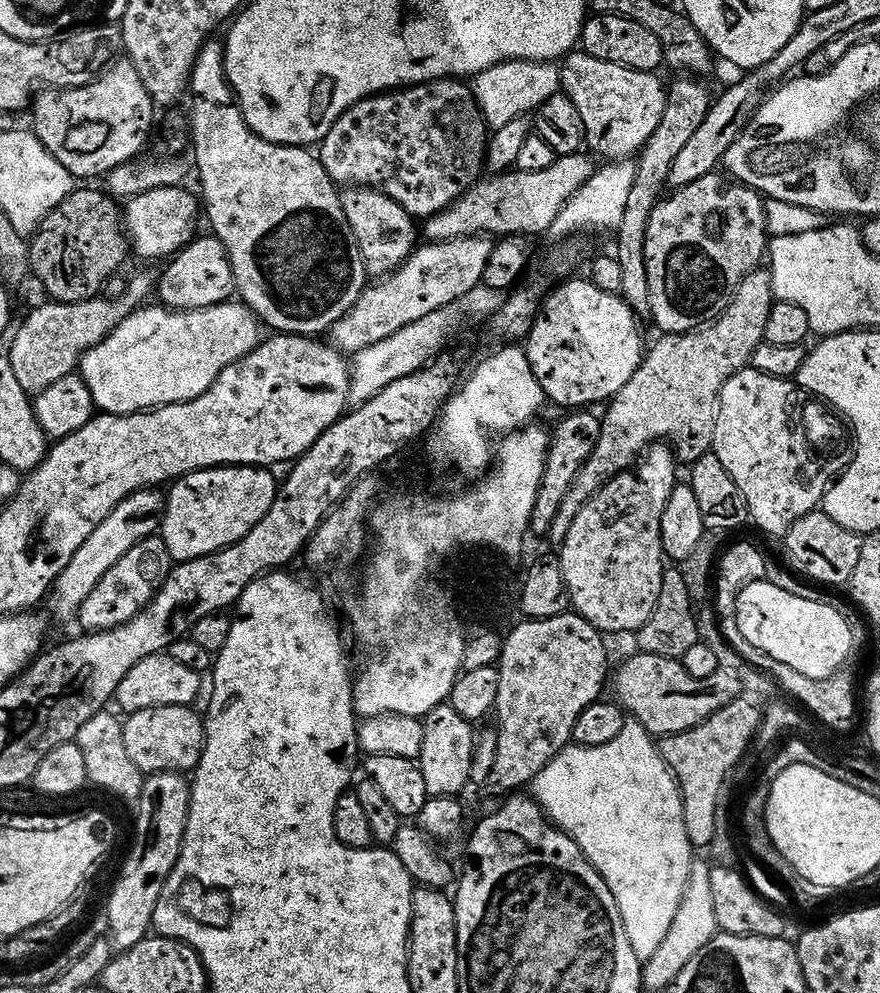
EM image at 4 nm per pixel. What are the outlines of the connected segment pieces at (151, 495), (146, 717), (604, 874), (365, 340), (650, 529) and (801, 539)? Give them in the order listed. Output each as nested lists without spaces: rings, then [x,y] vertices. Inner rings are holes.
[[[147,488],[128,496],[115,508],[106,520],[94,530],[82,548],[74,554],[66,570],[54,582],[51,593],[46,598],[47,615],[51,627],[64,636],[74,636],[81,631],[79,609],[91,596],[96,586],[115,565],[125,559],[138,542],[146,539],[152,532],[151,524],[142,520],[150,516],[163,515],[167,504],[167,493],[160,488]]]
[[[161,704],[133,712],[123,721],[126,753],[138,771],[143,774],[188,774],[199,765],[204,757],[206,724],[192,711],[196,710],[182,704]]]
[[[625,730],[622,735],[614,738],[608,744],[577,745],[568,745],[538,774],[530,786],[532,796],[547,816],[547,819],[559,831],[566,832],[568,836],[575,840],[576,845],[584,852],[584,857],[595,866],[598,875],[604,879],[606,886],[610,886],[610,894],[614,894],[626,934],[630,938],[634,950],[640,955],[641,961],[647,962],[663,949],[664,940],[671,933],[673,924],[676,923],[680,902],[690,888],[688,879],[692,876],[692,855],[694,855],[694,849],[688,837],[686,822],[684,821],[684,798],[679,783],[674,779],[672,769],[669,768],[664,757],[660,755],[660,749],[654,743],[653,737],[643,730],[637,730],[637,732]]]
[[[484,236],[432,242],[426,246],[415,248],[410,258],[381,282],[365,287],[358,302],[332,325],[331,347],[341,354],[366,350],[470,292],[481,285],[495,248],[493,241]]]
[[[613,476],[607,484],[601,486],[582,506],[582,510],[576,519],[576,527],[573,532],[566,534],[564,543],[559,545],[558,567],[561,571],[561,579],[565,584],[565,591],[568,600],[572,602],[571,611],[575,615],[580,616],[586,622],[590,622],[601,634],[609,634],[608,632],[632,632],[638,634],[651,622],[653,616],[656,615],[662,604],[664,595],[664,578],[666,569],[664,569],[664,560],[666,561],[666,553],[664,551],[664,540],[660,537],[660,527],[662,526],[662,518],[666,510],[667,502],[664,496],[632,496],[632,480],[626,480],[618,476]]]
[[[817,510],[798,518],[792,529],[783,537],[782,544],[792,559],[792,564],[804,576],[817,580],[820,584],[844,584],[852,579],[858,570],[862,540],[857,533],[838,526],[823,510]]]

